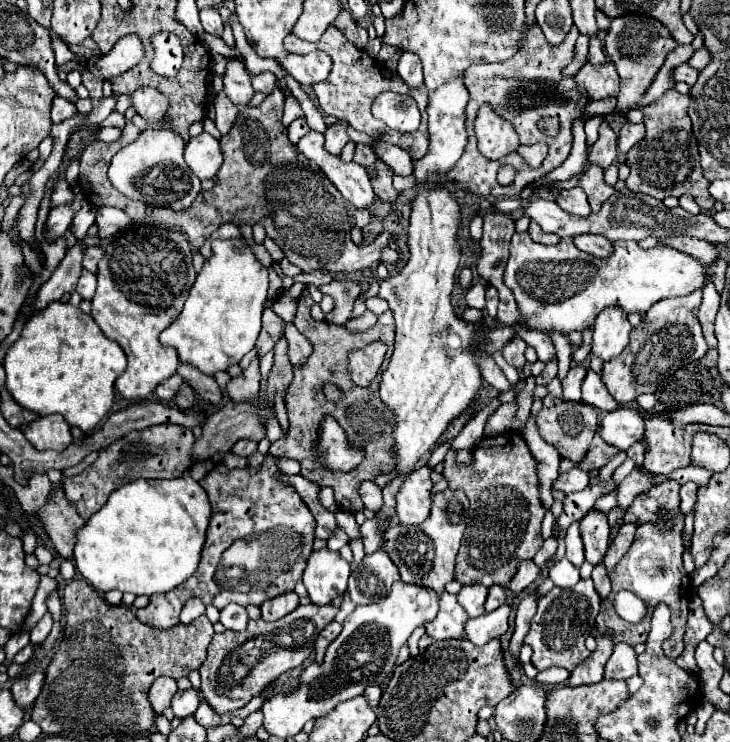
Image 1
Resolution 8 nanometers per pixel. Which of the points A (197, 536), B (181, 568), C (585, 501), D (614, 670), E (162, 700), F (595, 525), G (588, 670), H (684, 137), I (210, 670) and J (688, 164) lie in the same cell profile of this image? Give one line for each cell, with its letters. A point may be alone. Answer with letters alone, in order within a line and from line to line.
A B
C
D
E
F
G
H J
I

